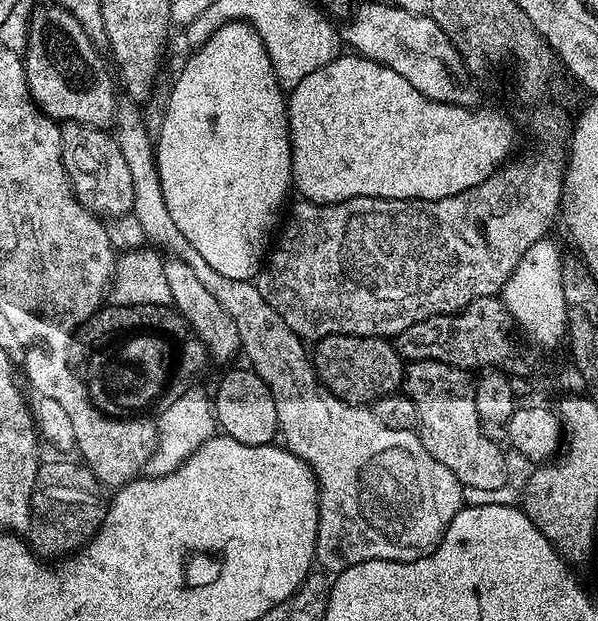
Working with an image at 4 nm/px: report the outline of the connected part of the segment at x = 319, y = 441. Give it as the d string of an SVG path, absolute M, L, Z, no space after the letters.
M130 108L125 112L126 109L117 117L116 128L119 128L119 132L116 132L116 139L120 146L120 154L124 154L124 162L128 162L128 170L132 174L132 190L134 191L132 214L143 226L147 241L151 245L166 243L174 251L171 253L177 259L188 262L188 266L192 266L192 270L196 270L196 278L200 278L200 282L204 282L204 286L208 286L208 290L212 290L216 302L220 302L220 306L224 306L224 310L228 310L232 322L236 322L236 330L240 330L241 355L243 357L246 355L250 359L249 367L267 384L268 390L271 391L272 400L276 406L276 418L278 419L278 432L280 433L281 443L292 454L296 454L303 462L309 464L310 468L314 471L314 476L318 479L318 533L316 534L316 550L314 551L317 567L323 573L337 574L343 572L345 568L356 566L360 562L368 562L369 560L399 560L400 562L408 562L409 560L418 560L422 556L427 556L429 552L433 552L438 547L438 543L441 542L442 535L448 530L452 518L456 518L458 511L464 507L464 489L462 483L456 478L456 474L452 474L452 470L448 470L448 466L444 466L444 462L436 462L436 458L432 458L432 454L428 454L428 450L422 444L422 437L418 435L417 431L388 430L388 426L380 426L380 422L376 422L373 411L369 407L345 404L343 400L333 396L318 380L311 353L308 351L302 337L297 336L291 330L288 322L284 322L284 318L280 318L280 314L276 314L276 310L272 310L272 306L268 306L268 302L264 302L257 283L248 280L224 278L222 274L216 274L216 270L212 270L212 266L208 266L208 262L204 262L204 258L200 258L200 254L196 254L196 250L184 238L184 234L180 234L180 230L176 230L176 222L172 222L172 214L168 214L168 206L164 200L164 194L160 190L156 150L152 145L151 133L146 131L143 113L141 111L138 113L134 108Z

